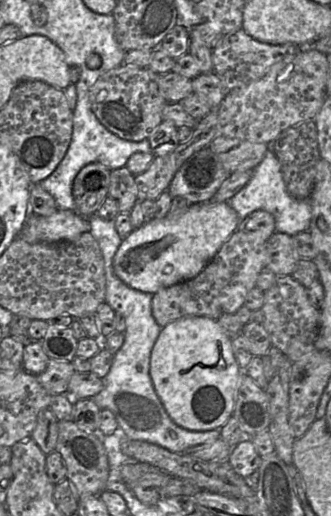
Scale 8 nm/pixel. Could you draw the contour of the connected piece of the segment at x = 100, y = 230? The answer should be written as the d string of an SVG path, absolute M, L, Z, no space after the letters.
M97 214L88 218L91 234L96 239L104 260L106 278L105 302L125 318L124 343L114 355L108 374L103 378L103 389L92 397L100 409L113 412L118 426L126 437L132 440L147 441L174 453L183 453L187 448L213 442L221 437L219 429L210 431L189 431L178 426L166 413L160 402L150 376L150 358L153 346L162 327L152 315L153 294L135 290L120 280L114 272L114 256L122 242L115 229L115 221L107 221Z

